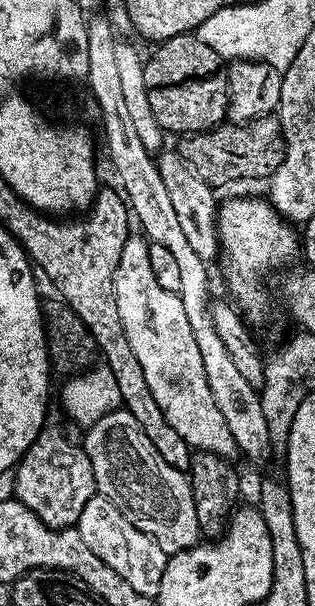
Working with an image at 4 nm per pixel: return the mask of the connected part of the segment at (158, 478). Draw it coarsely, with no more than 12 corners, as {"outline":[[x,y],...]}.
{"outline":[[125,410],[81,445],[98,491],[169,554],[200,543],[190,480]]}

